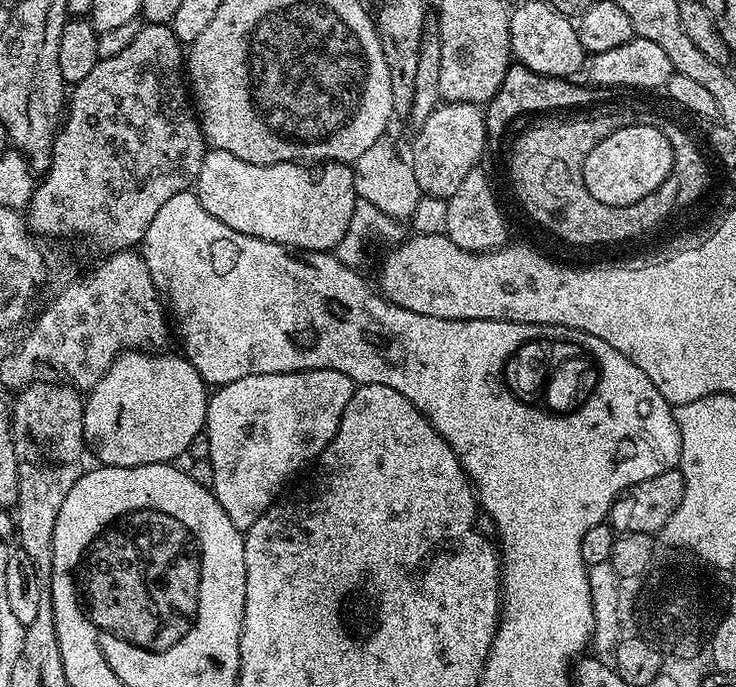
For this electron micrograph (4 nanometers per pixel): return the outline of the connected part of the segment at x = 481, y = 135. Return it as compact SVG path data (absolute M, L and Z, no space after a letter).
M444 102L426 118L426 122L415 129L410 161L414 176L425 197L437 196L440 202L458 190L466 174L476 168L484 156L488 144L488 131L484 125L484 108L466 102Z

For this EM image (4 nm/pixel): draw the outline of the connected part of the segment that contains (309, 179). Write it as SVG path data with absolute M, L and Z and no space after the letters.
M212 148L205 151L194 191L206 214L218 218L218 222L226 222L226 226L230 226L230 230L238 230L238 234L262 238L266 242L278 242L287 248L300 248L303 252L332 252L350 225L357 198L354 176L353 169L339 160L255 164L234 158L234 154L226 150Z

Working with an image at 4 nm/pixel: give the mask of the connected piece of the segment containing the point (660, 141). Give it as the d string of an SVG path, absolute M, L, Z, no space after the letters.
M628 125L602 138L602 142L598 142L594 150L590 150L584 163L584 188L590 190L590 194L606 206L630 206L630 202L638 202L638 198L654 194L654 190L658 190L658 186L662 186L662 182L666 182L670 175L672 175L672 147L670 142L666 142L666 134L662 134L662 130L652 125Z

